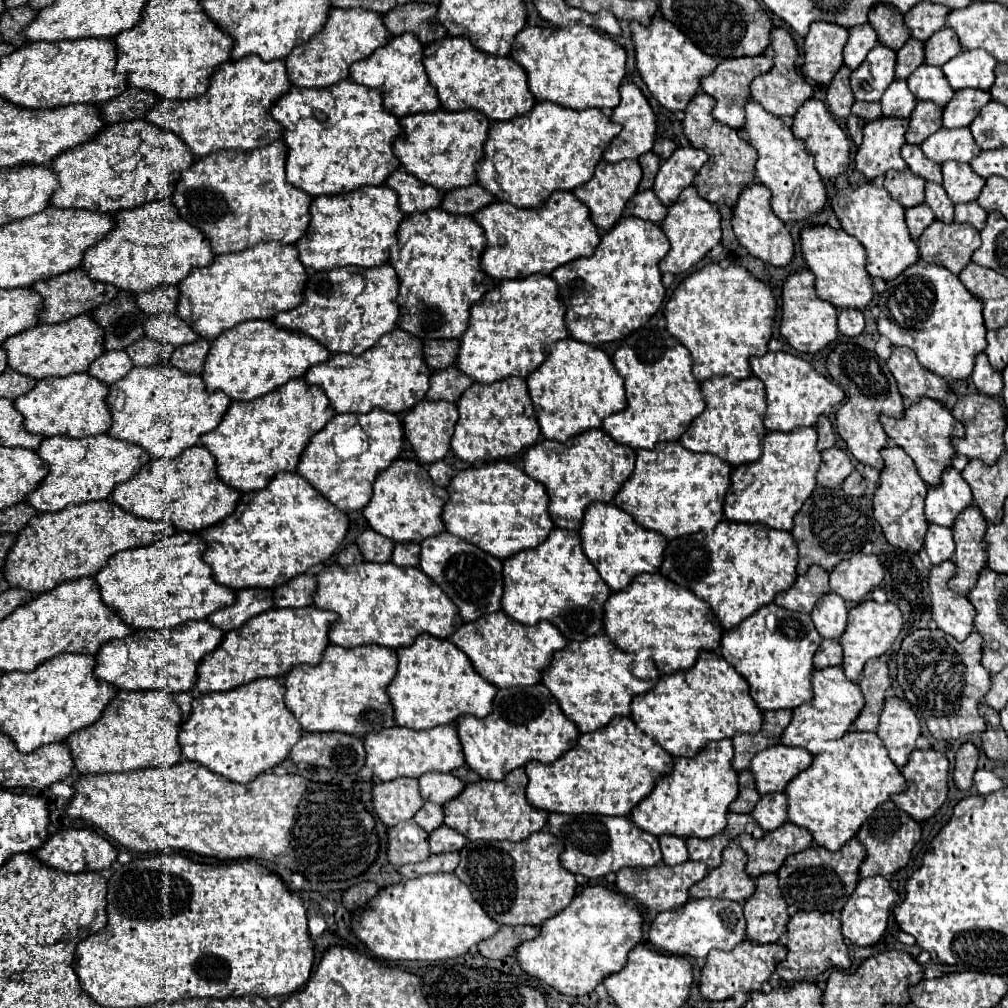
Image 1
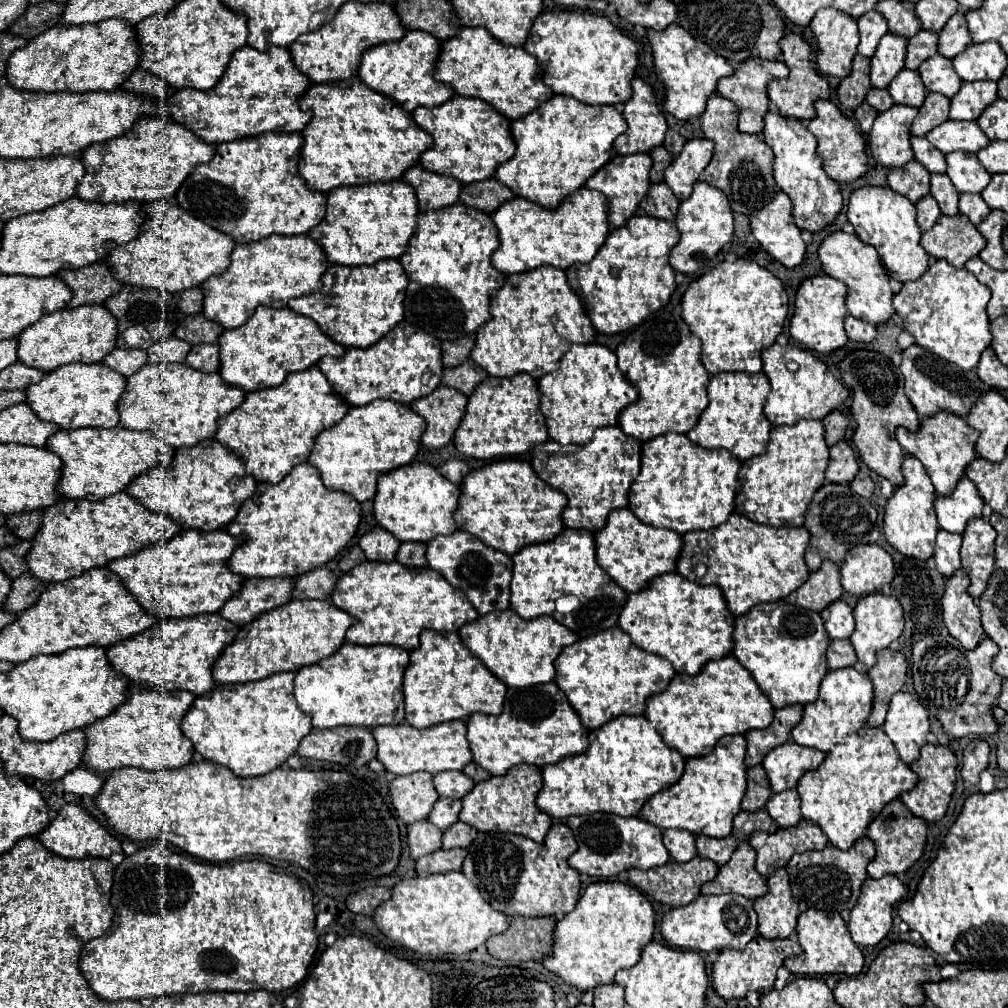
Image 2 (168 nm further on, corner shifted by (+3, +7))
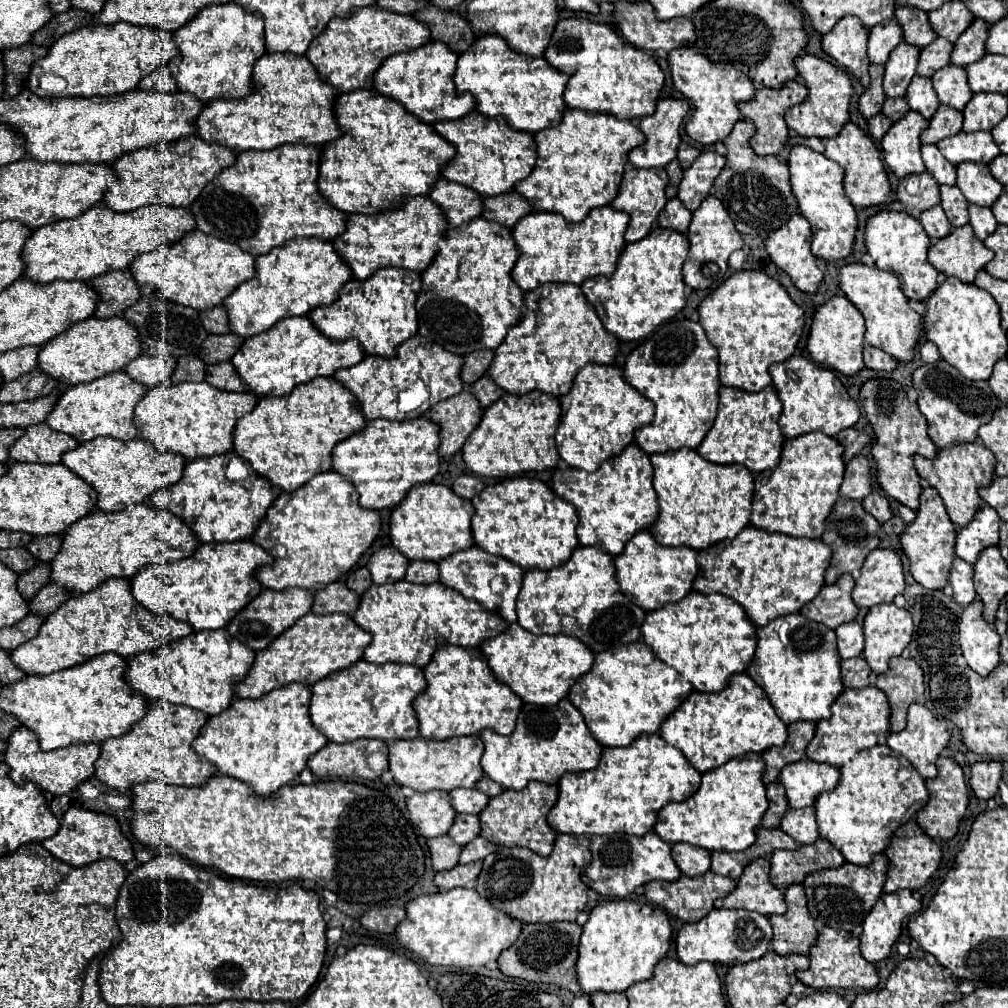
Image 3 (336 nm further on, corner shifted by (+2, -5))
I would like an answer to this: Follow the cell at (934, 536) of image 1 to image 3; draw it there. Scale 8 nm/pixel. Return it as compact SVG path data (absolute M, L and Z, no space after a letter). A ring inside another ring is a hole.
M956 558L954 564L952 564L952 572L950 572L950 586L954 590L954 600L960 604L960 606L968 606L974 598L976 598L976 592L974 592L974 582L972 582L972 564Z

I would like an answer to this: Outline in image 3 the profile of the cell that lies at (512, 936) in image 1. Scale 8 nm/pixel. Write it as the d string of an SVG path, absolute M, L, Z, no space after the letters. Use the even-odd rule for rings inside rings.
M552 922L552 924L524 924L518 940L500 954L498 968L510 978L522 978L528 982L542 982L568 988L574 996L582 996L582 988L576 980L576 956L582 926L576 922Z

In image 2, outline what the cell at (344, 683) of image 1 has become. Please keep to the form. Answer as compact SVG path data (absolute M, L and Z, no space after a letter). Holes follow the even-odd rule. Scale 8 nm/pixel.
M345 642L335 654L325 660L319 660L311 666L303 666L295 674L295 700L297 706L307 712L313 720L313 728L335 728L335 726L365 726L375 728L381 724L399 724L403 722L403 692L401 680L403 670L409 664L409 652L395 646L357 646Z

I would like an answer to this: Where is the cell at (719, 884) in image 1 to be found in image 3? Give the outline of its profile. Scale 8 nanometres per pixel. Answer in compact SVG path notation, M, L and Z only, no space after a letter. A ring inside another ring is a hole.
M758 858L752 864L748 864L738 880L736 890L730 892L726 898L716 900L714 906L744 908L764 916L786 912L784 892L774 888L774 884L770 882L770 862L764 858Z

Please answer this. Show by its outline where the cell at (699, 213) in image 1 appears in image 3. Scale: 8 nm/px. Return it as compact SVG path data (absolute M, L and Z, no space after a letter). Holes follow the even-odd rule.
M708 196L708 200L704 200L700 208L694 212L692 224L688 228L688 240L690 240L690 252L688 252L688 260L684 262L682 274L684 274L684 282L694 290L720 286L728 278L726 274L728 274L730 254L740 250L744 244L742 236L734 228L734 220L728 216L722 202L714 196Z

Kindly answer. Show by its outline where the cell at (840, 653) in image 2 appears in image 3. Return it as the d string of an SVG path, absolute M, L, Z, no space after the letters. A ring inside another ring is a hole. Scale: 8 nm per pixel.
M862 656L852 660L842 660L842 682L846 688L862 688L870 684L872 668Z

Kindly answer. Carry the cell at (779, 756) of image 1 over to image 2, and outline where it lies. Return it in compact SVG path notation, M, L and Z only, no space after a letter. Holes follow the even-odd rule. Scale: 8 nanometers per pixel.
M787 742L779 748L767 752L763 758L763 768L767 772L773 792L783 792L795 788L797 780L811 768L817 768L823 762L825 754L815 748L803 748L801 744Z

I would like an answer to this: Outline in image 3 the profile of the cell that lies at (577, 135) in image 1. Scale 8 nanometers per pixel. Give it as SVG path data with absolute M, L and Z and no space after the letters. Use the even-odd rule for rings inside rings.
M568 108L564 112L562 124L554 128L544 128L536 132L534 138L538 144L536 166L532 174L516 186L516 192L520 192L536 210L562 214L570 222L584 220L584 216L588 216L592 208L608 206L616 198L620 180L624 176L624 166L628 162L628 152L644 144L644 134L632 122L618 120L616 116L610 116L610 114L588 112L588 110L578 110L578 108Z

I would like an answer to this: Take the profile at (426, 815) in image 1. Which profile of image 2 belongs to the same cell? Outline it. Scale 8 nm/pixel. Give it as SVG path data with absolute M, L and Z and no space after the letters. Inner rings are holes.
M439 798L435 808L431 808L431 816L427 816L427 820L431 820L437 828L445 830L451 824L457 822L457 814L461 810L461 800L451 800L451 798Z

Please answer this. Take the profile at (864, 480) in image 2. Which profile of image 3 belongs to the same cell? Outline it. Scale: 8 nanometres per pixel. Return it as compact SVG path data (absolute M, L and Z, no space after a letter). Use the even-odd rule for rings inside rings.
M878 492L868 494L862 504L864 504L864 508L866 508L880 524L884 524L884 522L888 522L888 520L892 518L892 508L890 508L890 504L888 504L888 498L882 496L882 494L878 494Z

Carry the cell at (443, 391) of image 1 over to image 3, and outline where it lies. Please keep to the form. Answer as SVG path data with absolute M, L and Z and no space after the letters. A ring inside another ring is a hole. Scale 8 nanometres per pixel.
M482 376L476 384L472 384L472 394L480 400L482 408L488 408L490 404L494 404L502 394L506 394L500 386L496 386L490 376Z

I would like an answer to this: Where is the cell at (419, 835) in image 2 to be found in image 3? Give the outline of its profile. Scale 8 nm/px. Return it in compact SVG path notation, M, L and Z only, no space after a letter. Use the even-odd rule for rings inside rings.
M436 836L428 840L430 852L432 852L432 866L434 870L452 870L458 864L460 848L450 836Z

